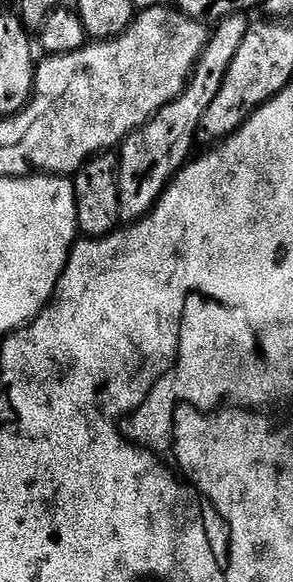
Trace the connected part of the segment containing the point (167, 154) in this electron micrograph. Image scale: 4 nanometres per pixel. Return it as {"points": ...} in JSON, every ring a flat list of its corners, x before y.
{"points":[[235,16,217,23,182,94,160,108,160,112,153,114,122,143,118,160,118,183,123,223,137,222,148,213,158,203,174,175,191,157,194,137,197,139,200,134,200,120,204,120,204,112,208,112,212,100,216,100,216,92,220,92,220,84,224,84,224,76,228,76,228,68,232,68,232,60,236,60,236,52,240,44,244,44,248,29,246,20,245,17]]}

